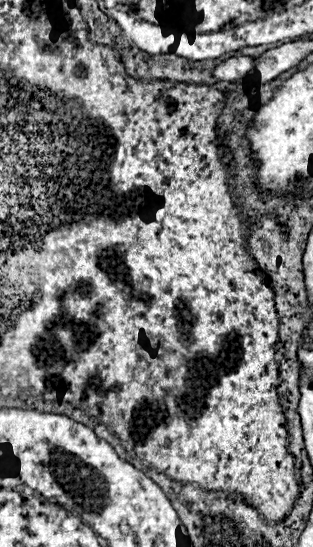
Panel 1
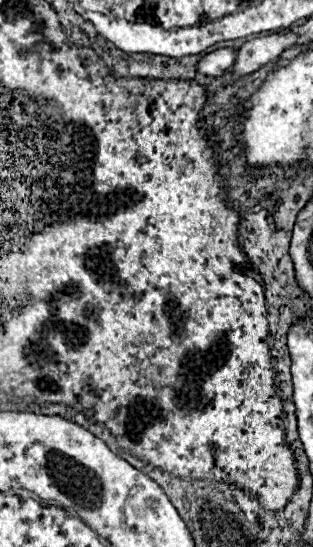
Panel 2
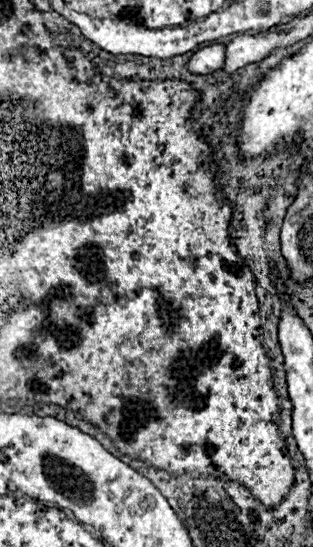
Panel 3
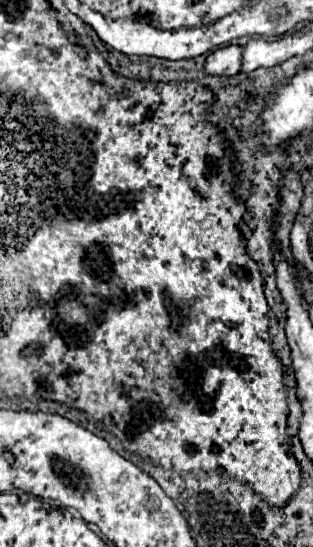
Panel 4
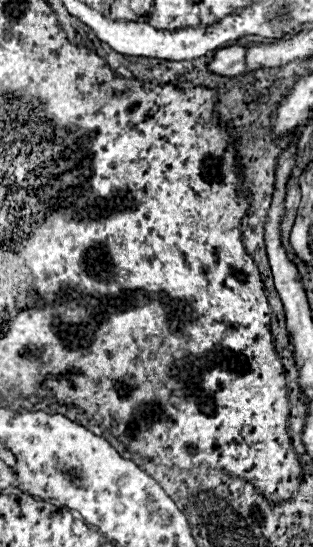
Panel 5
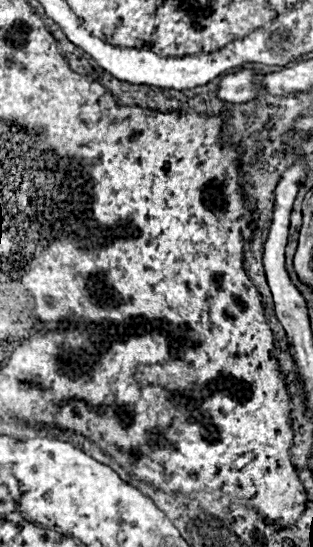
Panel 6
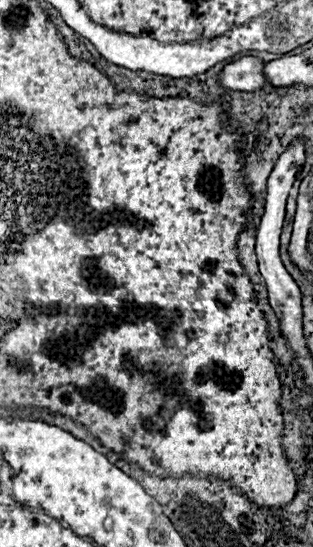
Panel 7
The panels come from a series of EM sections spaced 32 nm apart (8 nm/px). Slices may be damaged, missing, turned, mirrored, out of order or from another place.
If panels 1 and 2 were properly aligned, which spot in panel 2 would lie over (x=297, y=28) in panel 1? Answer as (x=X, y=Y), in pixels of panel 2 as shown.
(x=273, y=19)

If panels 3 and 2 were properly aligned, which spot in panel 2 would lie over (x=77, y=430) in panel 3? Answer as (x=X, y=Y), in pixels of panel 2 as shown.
(x=83, y=429)

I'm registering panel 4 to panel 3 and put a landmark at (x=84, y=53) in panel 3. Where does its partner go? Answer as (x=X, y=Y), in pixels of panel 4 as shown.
(x=98, y=52)

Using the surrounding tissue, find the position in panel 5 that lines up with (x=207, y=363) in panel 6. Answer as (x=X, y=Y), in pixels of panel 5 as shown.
(x=205, y=336)

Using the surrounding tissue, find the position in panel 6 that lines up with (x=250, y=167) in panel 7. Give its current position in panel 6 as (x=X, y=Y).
(x=254, y=180)

